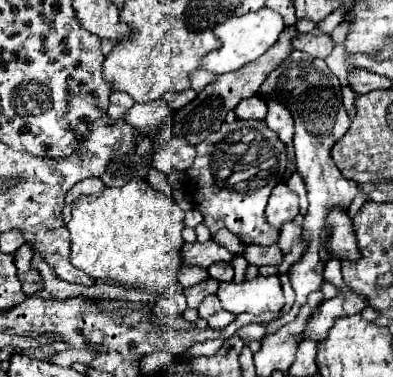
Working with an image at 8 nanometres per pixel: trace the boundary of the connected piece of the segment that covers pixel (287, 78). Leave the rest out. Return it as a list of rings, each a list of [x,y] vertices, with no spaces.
[[[294,51],[290,61],[284,61],[284,65],[274,69],[274,73],[266,77],[264,87],[260,89],[260,97],[276,99],[292,111],[292,117],[296,123],[296,145],[294,145],[296,165],[298,165],[298,173],[302,175],[306,183],[308,203],[310,203],[304,215],[304,239],[308,241],[308,247],[302,259],[294,263],[290,269],[290,281],[296,291],[296,303],[288,315],[268,323],[268,331],[276,331],[296,317],[296,313],[300,311],[300,305],[304,305],[306,297],[312,291],[322,287],[324,261],[328,259],[328,253],[324,253],[324,237],[328,237],[328,233],[324,233],[324,217],[334,205],[348,207],[354,195],[358,193],[358,185],[354,181],[348,181],[336,167],[334,159],[330,157],[334,143],[340,141],[340,137],[348,131],[350,117],[342,103],[342,85],[322,59],[312,57],[310,53],[304,53],[304,51]]]

